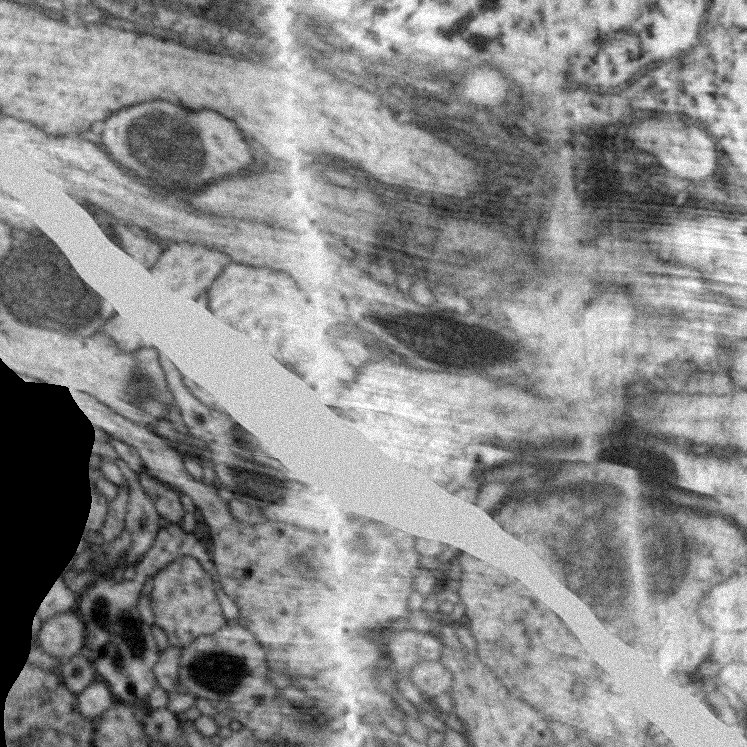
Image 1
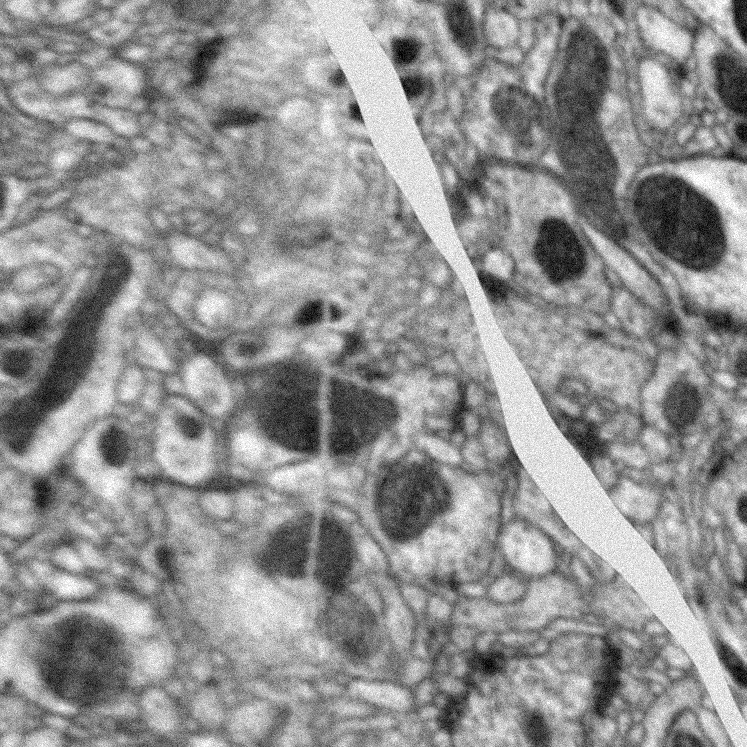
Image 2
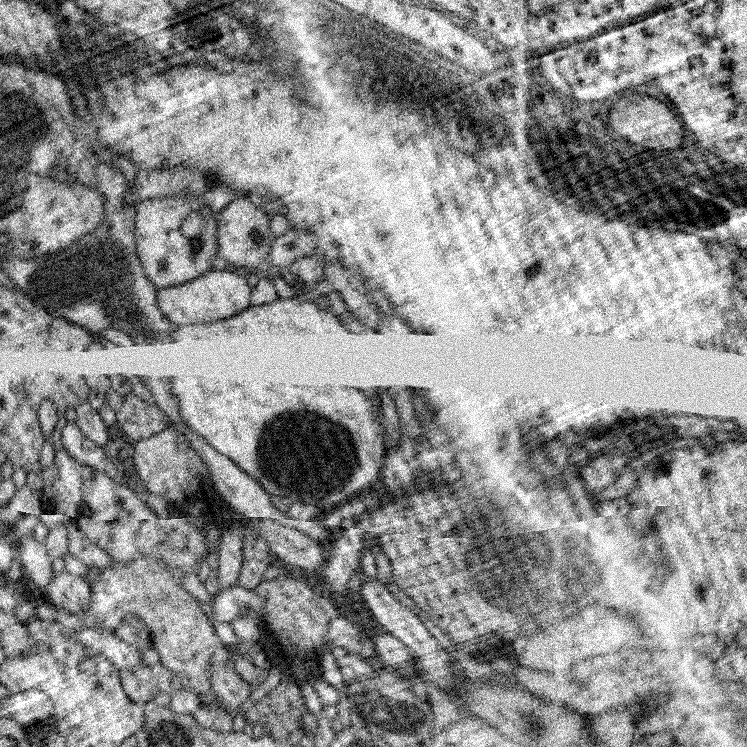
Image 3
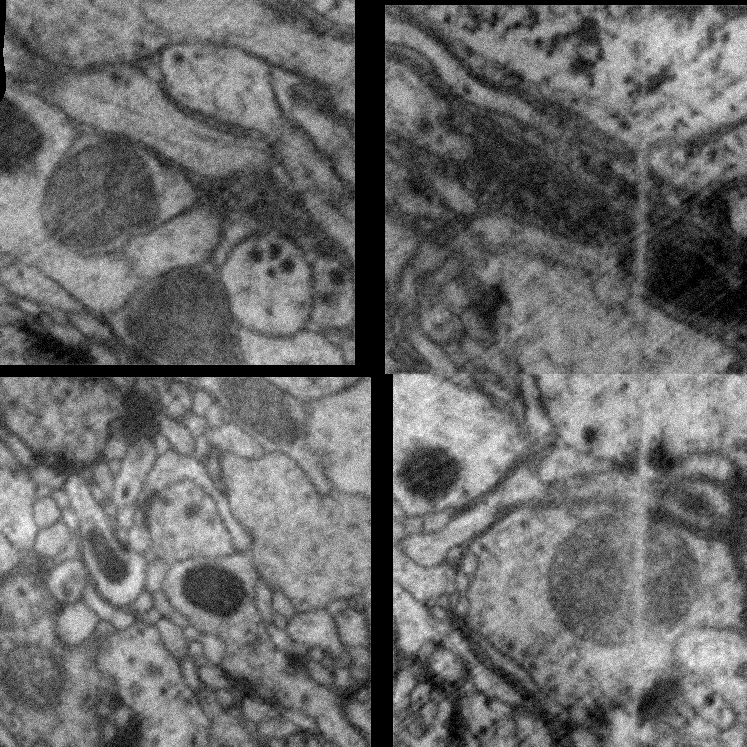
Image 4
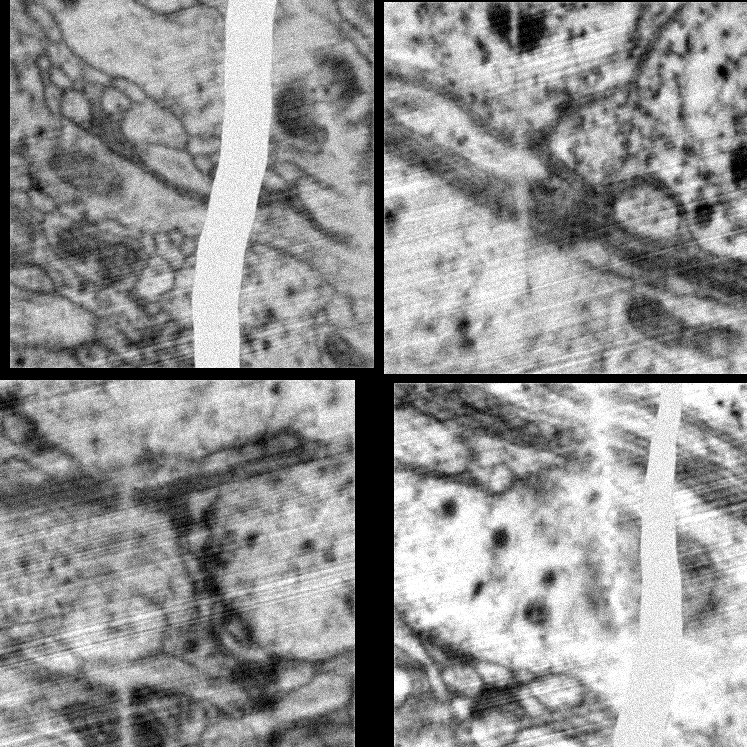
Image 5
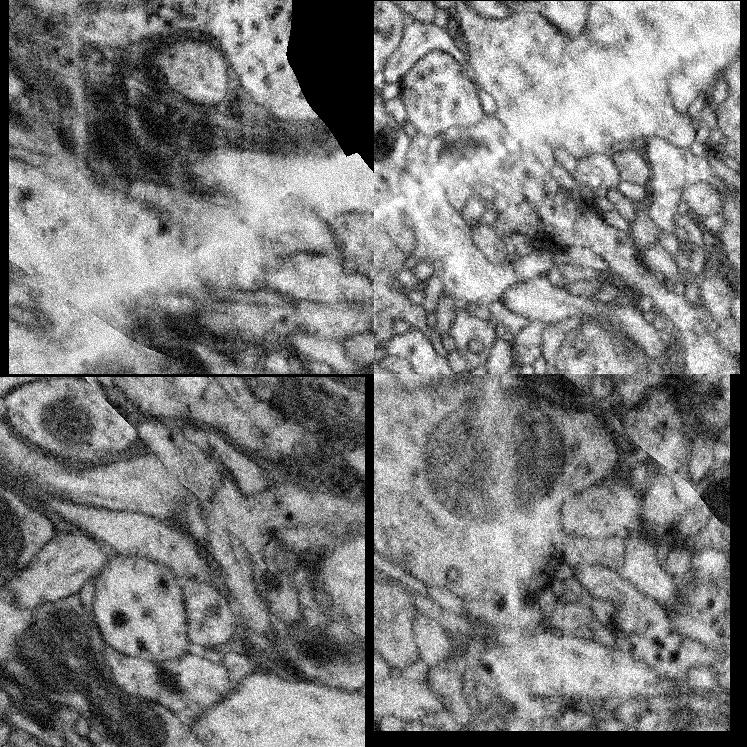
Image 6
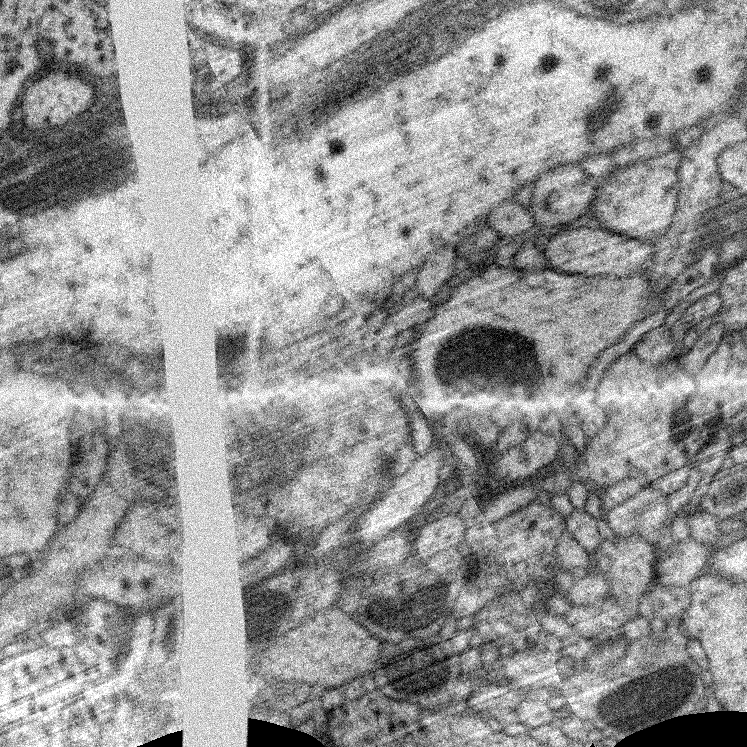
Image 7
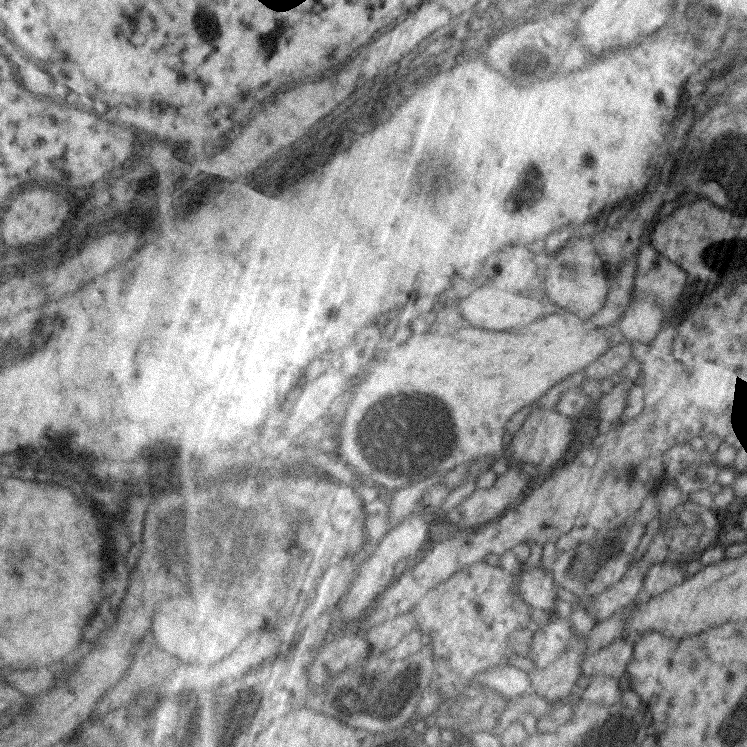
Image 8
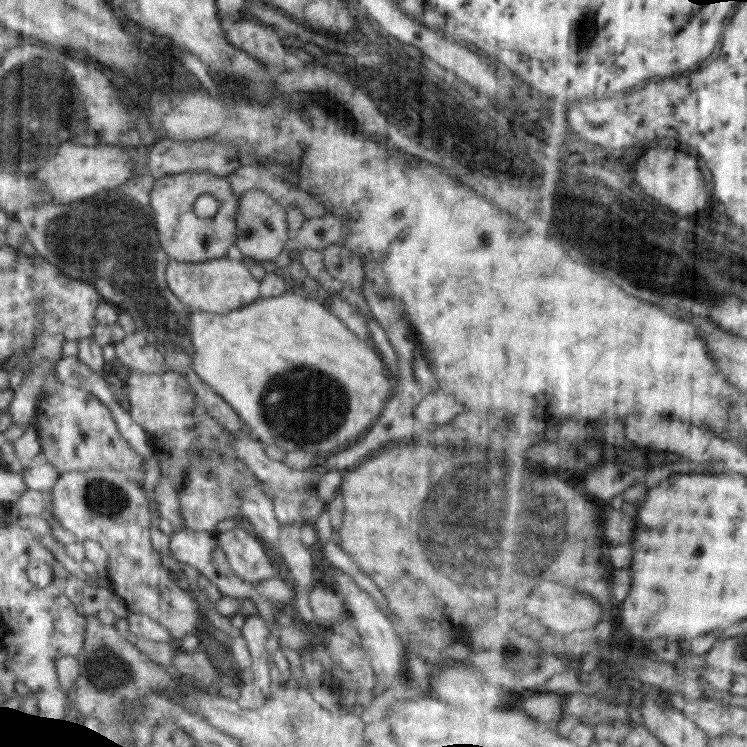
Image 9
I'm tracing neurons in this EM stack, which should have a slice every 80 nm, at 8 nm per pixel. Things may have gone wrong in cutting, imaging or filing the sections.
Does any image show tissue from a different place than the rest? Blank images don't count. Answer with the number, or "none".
2

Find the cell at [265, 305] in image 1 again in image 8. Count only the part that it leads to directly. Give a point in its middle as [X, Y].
[576, 279]

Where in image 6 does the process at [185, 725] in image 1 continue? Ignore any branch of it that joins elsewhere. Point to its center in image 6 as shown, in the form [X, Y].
[487, 241]

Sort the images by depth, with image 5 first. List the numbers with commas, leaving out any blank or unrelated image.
5, 8, 7, 3, 9, 4, 6, 1

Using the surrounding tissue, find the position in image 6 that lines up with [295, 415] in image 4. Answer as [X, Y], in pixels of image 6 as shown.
[157, 725]

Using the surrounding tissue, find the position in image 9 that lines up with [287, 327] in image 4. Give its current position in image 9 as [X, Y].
[218, 257]

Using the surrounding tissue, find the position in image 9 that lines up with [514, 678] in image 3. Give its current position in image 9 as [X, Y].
[453, 649]

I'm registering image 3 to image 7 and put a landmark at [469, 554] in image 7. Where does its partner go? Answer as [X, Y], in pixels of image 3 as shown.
[327, 654]

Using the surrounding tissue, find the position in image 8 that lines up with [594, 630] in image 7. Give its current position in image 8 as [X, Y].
[539, 684]

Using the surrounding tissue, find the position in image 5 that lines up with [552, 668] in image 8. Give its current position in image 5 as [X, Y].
[155, 354]

